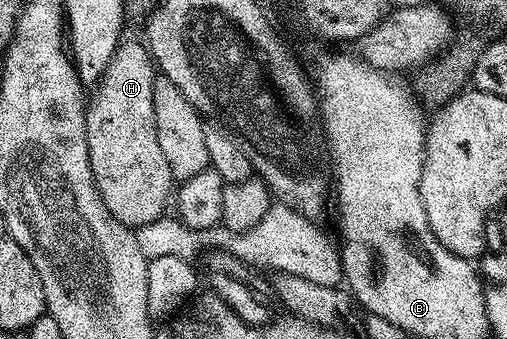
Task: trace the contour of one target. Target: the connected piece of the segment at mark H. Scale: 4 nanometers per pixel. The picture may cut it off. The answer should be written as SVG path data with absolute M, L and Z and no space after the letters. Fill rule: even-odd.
M121 40L114 51L106 71L96 82L86 105L84 118L88 132L88 150L90 151L90 167L96 180L98 191L102 195L102 203L123 225L139 227L146 223L154 223L165 216L170 198L174 193L174 178L170 171L170 163L162 156L162 147L158 144L158 131L154 127L154 83L158 70L152 60L148 46L143 40Z

